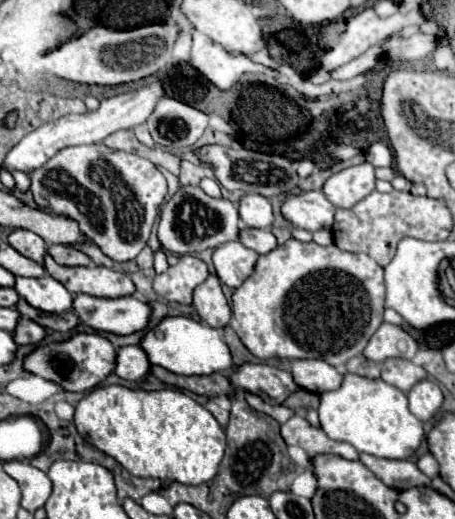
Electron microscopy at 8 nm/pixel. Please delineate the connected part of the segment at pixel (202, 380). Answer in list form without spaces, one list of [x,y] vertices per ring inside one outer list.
[[[155,365],[153,375],[159,377],[167,385],[187,389],[197,395],[205,395],[209,399],[213,399],[215,395],[231,395],[233,393],[233,385],[223,373],[215,373],[215,375],[207,375],[207,377],[185,377],[185,375],[175,375],[175,373]]]

